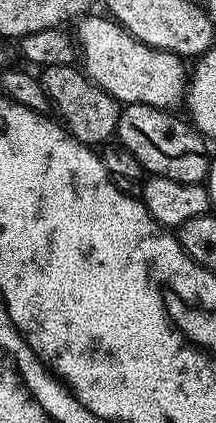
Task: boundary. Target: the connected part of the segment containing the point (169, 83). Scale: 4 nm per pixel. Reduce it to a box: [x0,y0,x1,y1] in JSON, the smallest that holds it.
[77,17,187,110]

